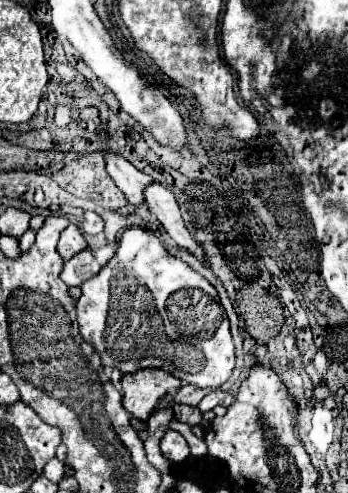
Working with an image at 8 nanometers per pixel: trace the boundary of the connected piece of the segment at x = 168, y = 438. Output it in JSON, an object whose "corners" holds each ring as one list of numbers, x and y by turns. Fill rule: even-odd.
{"corners":[[168,428,164,432,164,436,160,440,160,450,162,450,162,456,174,464,180,464,190,456,190,448,188,448,184,436,180,432,174,432,172,428]]}

